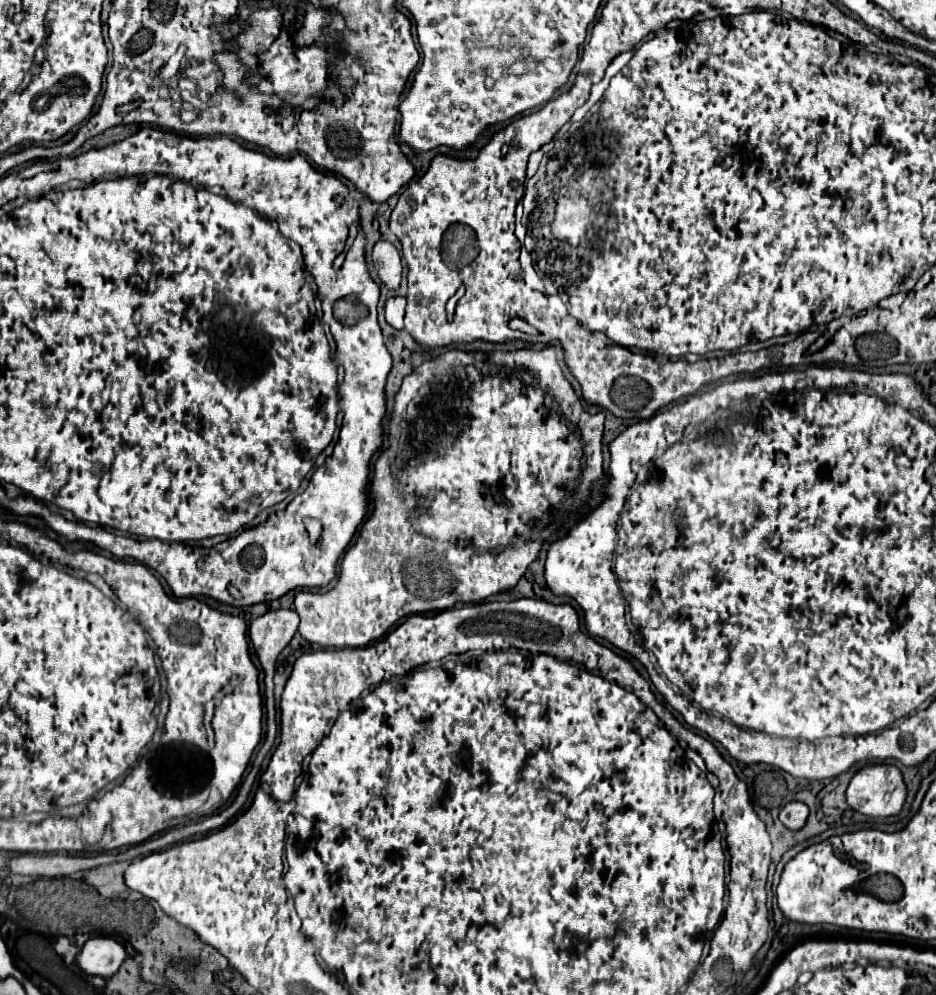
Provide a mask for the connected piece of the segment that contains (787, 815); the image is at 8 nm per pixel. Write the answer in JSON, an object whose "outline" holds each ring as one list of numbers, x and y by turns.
{"outline":[[790,801,790,803,780,811,780,821,782,821,788,829,792,829,792,831,804,827,806,819,808,819,808,807,806,807,804,803,798,803,798,801]]}

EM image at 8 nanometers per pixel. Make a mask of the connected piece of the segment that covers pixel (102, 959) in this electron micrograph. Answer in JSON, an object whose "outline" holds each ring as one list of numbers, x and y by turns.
{"outline":[[92,937,78,953,78,965,82,971,100,977,112,977,126,961,126,949,116,939]]}

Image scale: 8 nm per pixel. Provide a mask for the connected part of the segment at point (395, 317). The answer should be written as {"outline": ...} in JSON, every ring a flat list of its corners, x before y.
{"outline":[[388,297,386,305,384,305,386,321,394,329,404,329,404,307,406,307,406,299,404,297]]}

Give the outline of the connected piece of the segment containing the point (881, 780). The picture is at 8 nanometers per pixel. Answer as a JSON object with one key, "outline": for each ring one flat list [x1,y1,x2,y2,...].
{"outline":[[866,765,846,789,848,805,870,817,896,815,906,799,906,783,896,765]]}

